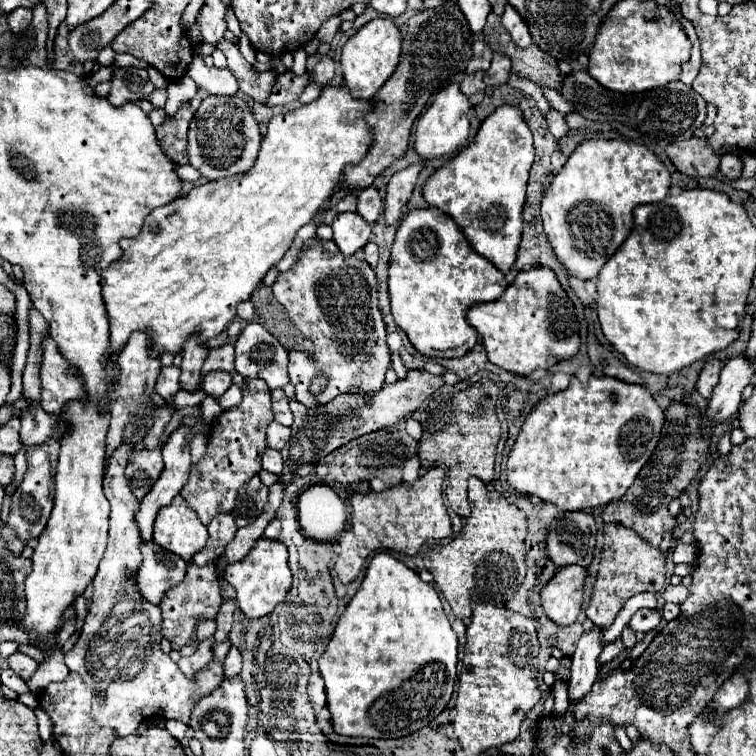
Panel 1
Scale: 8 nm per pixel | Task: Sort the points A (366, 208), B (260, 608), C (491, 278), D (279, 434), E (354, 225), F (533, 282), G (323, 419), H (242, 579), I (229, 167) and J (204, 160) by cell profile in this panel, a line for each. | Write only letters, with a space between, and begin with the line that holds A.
A
B H
C
D
E
F
G
I J

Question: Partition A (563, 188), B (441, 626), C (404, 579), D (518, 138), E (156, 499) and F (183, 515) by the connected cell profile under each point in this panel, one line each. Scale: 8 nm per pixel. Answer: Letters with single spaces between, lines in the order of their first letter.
A
B C
D
E
F

